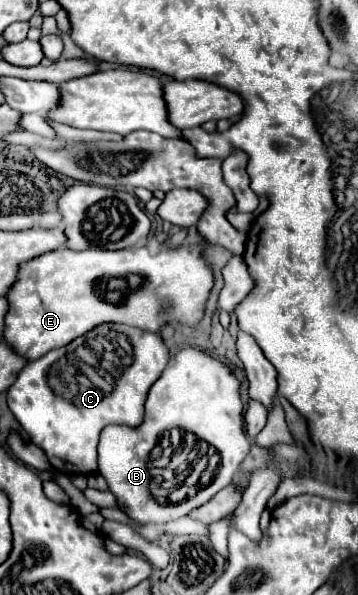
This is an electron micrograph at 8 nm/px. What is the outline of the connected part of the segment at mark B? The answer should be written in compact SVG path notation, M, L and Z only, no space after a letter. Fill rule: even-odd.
M187 347L187 349L181 349L177 351L165 371L159 375L159 379L151 385L149 389L149 395L147 395L147 401L145 401L145 417L143 417L143 423L137 425L137 427L129 427L129 425L107 425L103 431L101 431L101 439L99 439L99 447L97 447L97 465L99 465L99 473L105 477L107 485L109 485L109 491L117 497L119 501L119 507L131 517L135 519L137 523L165 523L165 521L171 521L171 519L179 519L179 517L185 517L189 511L193 511L195 507L207 503L215 493L219 493L223 487L227 487L229 483L233 483L233 477L237 475L239 471L239 465L241 461L245 459L245 455L249 453L249 445L251 441L247 439L245 431L243 431L243 403L239 399L239 379L231 373L231 369L227 365L223 365L221 361L209 357L207 353L199 351L199 349L193 349L193 347ZM167 431L179 431L179 439L175 439L175 443L171 441L171 433Z

